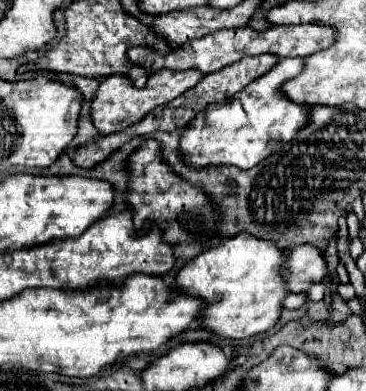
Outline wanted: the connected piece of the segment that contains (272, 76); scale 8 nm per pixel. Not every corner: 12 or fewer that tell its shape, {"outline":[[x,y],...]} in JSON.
{"outline":[[282,59],[180,135],[192,169],[258,165],[308,121]]}

